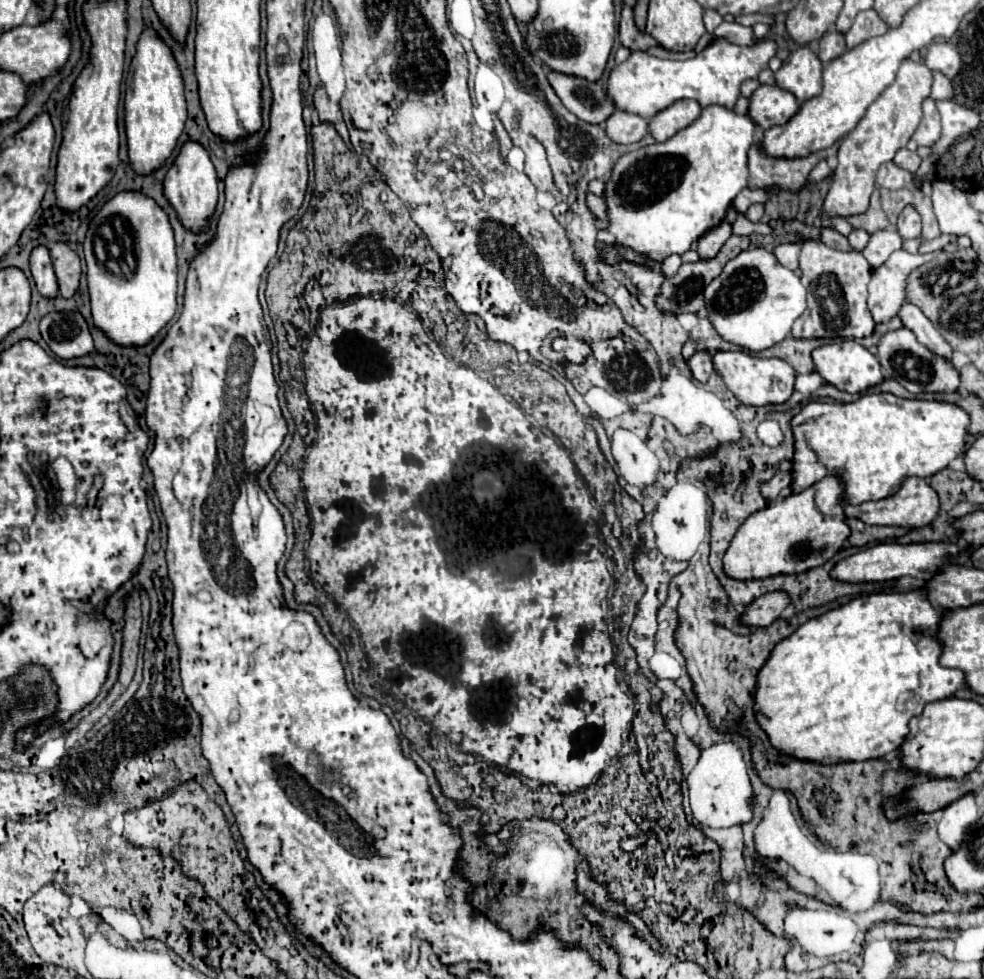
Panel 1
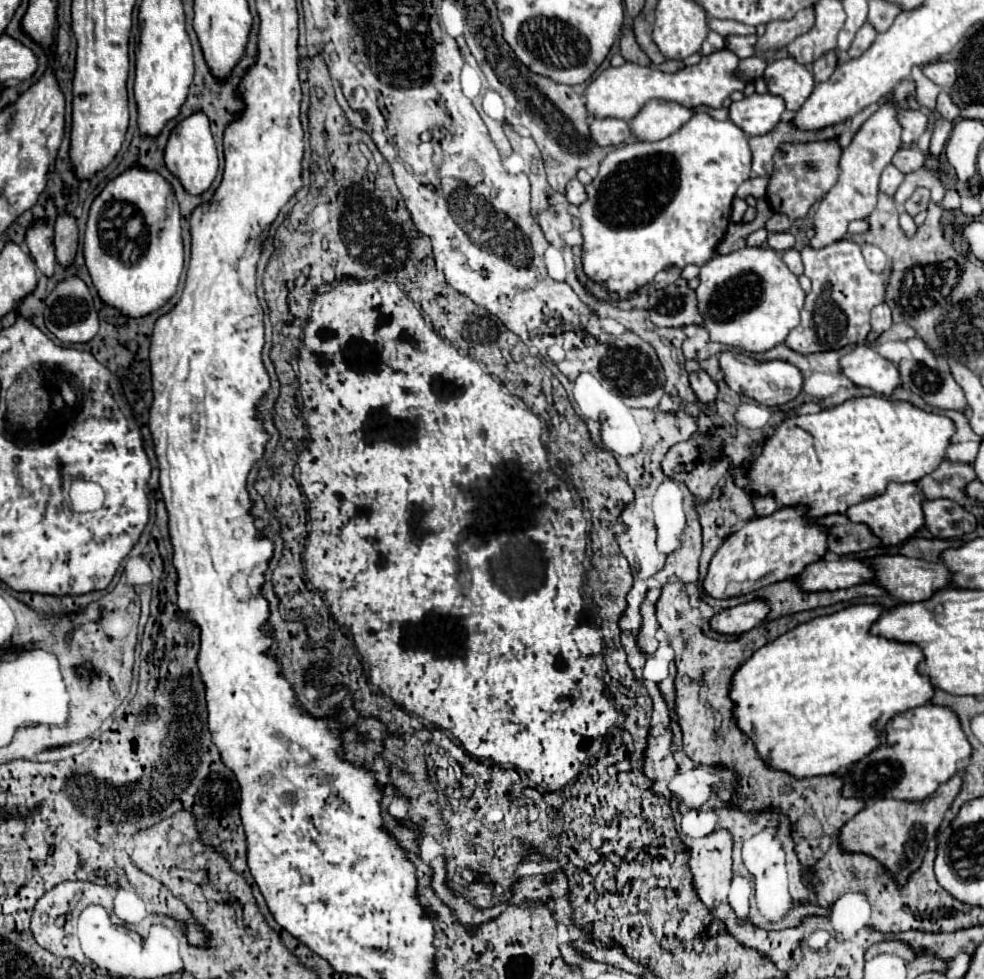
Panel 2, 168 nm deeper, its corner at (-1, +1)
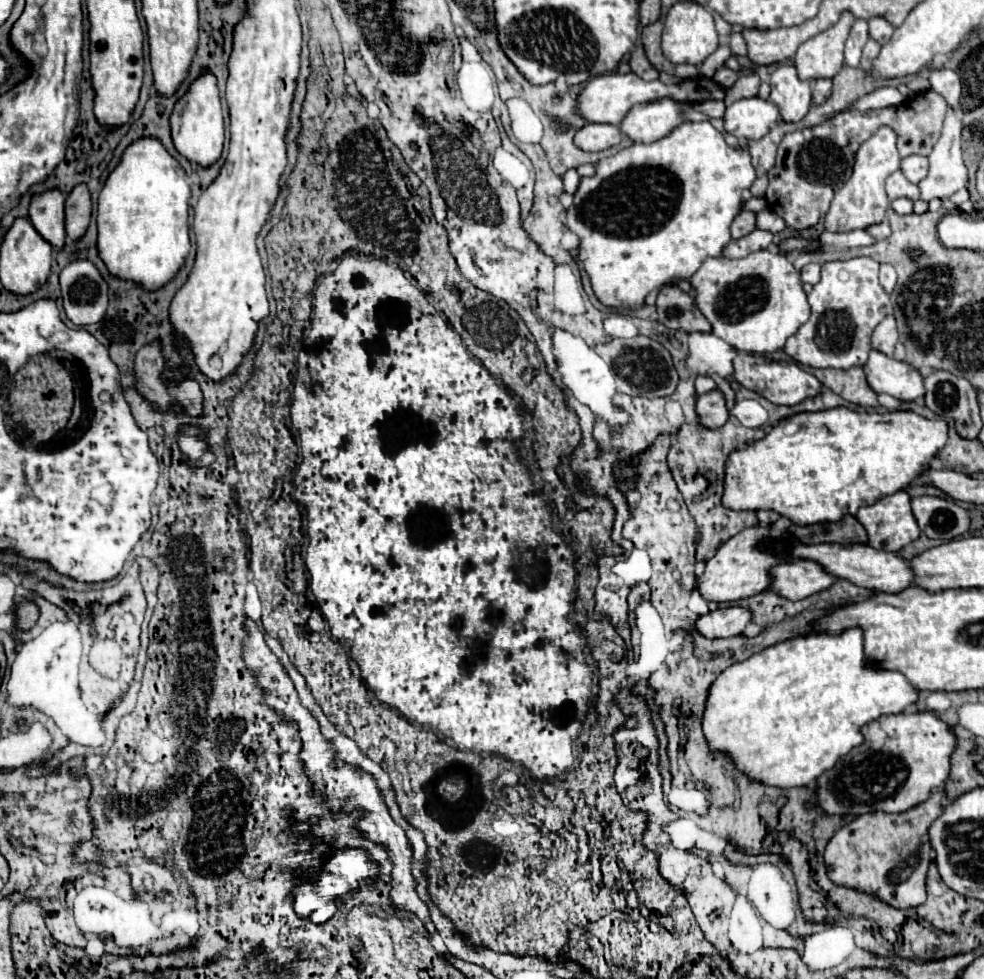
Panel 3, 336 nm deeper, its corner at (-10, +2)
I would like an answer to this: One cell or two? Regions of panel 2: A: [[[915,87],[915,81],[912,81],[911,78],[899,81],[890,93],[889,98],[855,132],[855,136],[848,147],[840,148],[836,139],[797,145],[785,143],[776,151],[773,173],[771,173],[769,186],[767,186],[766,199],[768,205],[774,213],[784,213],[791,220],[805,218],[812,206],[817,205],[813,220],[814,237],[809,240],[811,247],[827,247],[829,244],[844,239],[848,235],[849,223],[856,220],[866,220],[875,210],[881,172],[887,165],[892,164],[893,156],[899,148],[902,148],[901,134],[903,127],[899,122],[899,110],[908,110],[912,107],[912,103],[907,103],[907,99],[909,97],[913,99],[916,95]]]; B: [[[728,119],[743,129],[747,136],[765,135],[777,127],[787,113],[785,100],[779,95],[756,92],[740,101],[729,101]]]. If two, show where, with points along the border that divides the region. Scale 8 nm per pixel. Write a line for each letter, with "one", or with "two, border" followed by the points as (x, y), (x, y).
A: two, border (842, 148), (837, 165), (836, 180), (817, 204)
B: one

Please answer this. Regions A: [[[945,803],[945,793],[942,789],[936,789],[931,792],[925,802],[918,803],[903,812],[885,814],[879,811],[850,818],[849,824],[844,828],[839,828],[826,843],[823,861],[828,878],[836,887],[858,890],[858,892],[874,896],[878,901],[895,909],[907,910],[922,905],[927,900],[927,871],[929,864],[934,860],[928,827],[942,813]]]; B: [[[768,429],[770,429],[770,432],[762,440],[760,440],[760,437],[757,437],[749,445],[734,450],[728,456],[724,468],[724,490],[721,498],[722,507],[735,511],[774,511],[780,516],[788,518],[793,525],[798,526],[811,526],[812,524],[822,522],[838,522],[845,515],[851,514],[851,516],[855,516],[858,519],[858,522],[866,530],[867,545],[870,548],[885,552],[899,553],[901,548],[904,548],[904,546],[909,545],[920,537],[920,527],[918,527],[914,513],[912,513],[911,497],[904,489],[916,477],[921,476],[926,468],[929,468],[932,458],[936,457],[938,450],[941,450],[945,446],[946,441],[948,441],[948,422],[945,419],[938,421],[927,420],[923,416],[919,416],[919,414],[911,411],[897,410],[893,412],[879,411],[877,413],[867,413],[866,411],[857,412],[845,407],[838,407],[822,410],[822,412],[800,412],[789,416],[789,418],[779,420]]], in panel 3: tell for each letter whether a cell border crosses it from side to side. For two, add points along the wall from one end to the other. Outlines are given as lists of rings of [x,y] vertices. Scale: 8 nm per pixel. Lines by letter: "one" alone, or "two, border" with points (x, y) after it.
A: one
B: two, border (903, 489), (880, 497), (873, 503), (863, 505), (855, 515)

